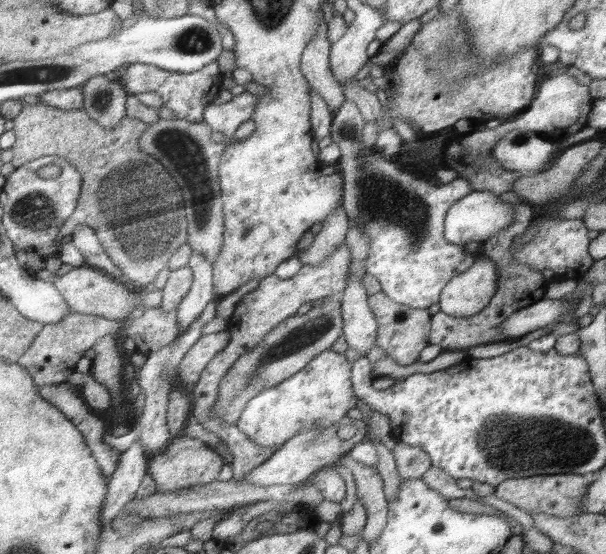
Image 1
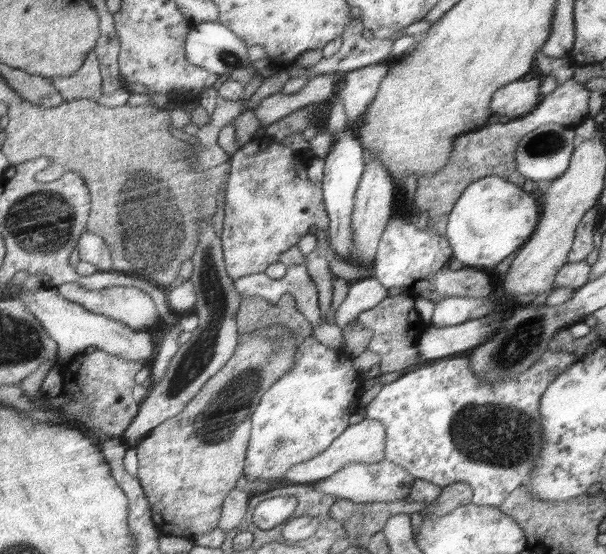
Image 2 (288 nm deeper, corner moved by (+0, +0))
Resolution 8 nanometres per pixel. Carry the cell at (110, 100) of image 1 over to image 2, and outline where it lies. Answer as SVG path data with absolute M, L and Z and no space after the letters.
M95 50L87 56L87 62L83 64L83 68L77 74L51 76L49 80L59 88L59 92L65 96L67 102L73 102L73 100L99 102L99 98L105 94L105 76L101 70L99 54Z

